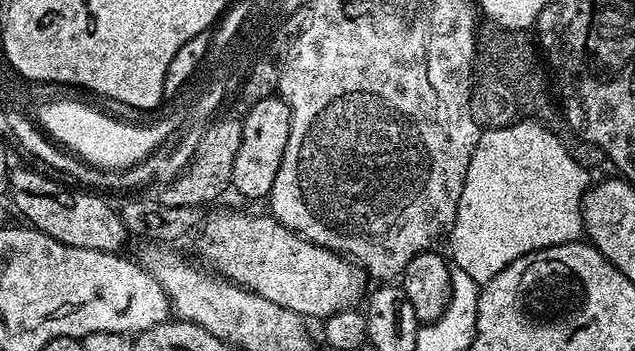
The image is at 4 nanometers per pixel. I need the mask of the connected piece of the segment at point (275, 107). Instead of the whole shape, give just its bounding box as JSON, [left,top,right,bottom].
[232,95,291,198]

